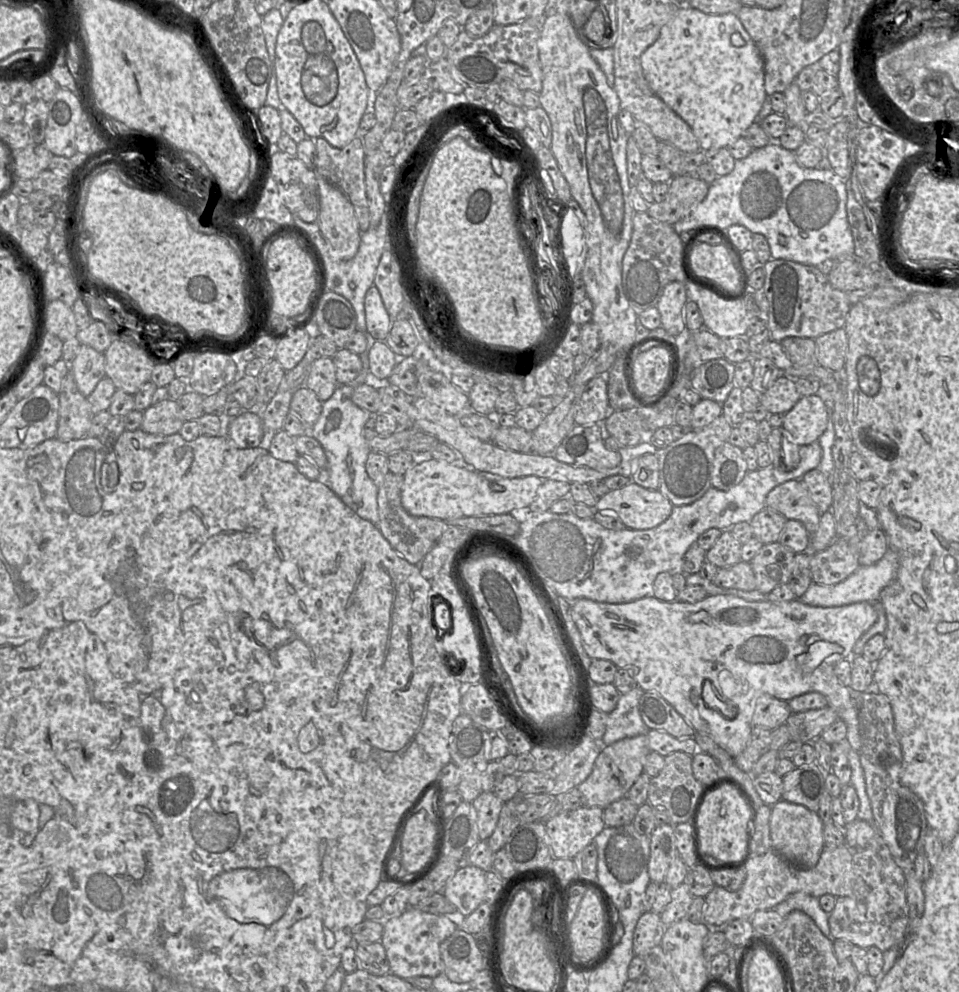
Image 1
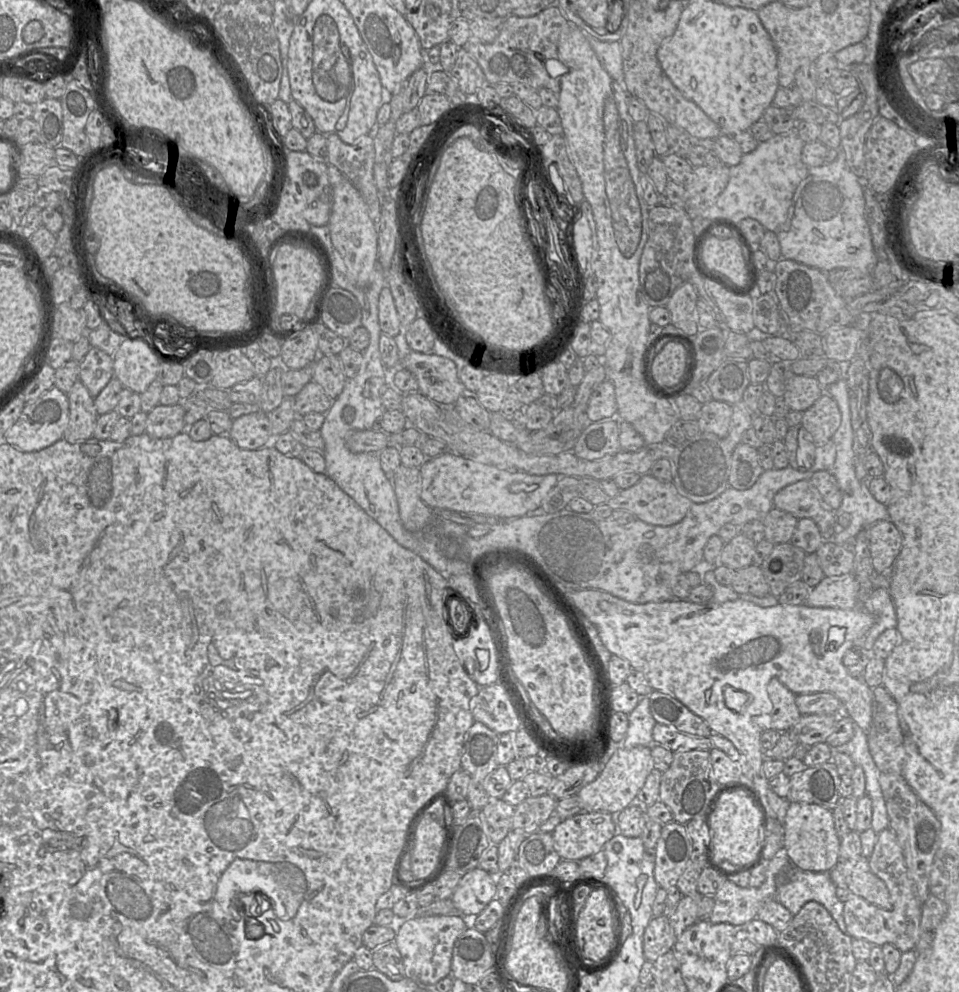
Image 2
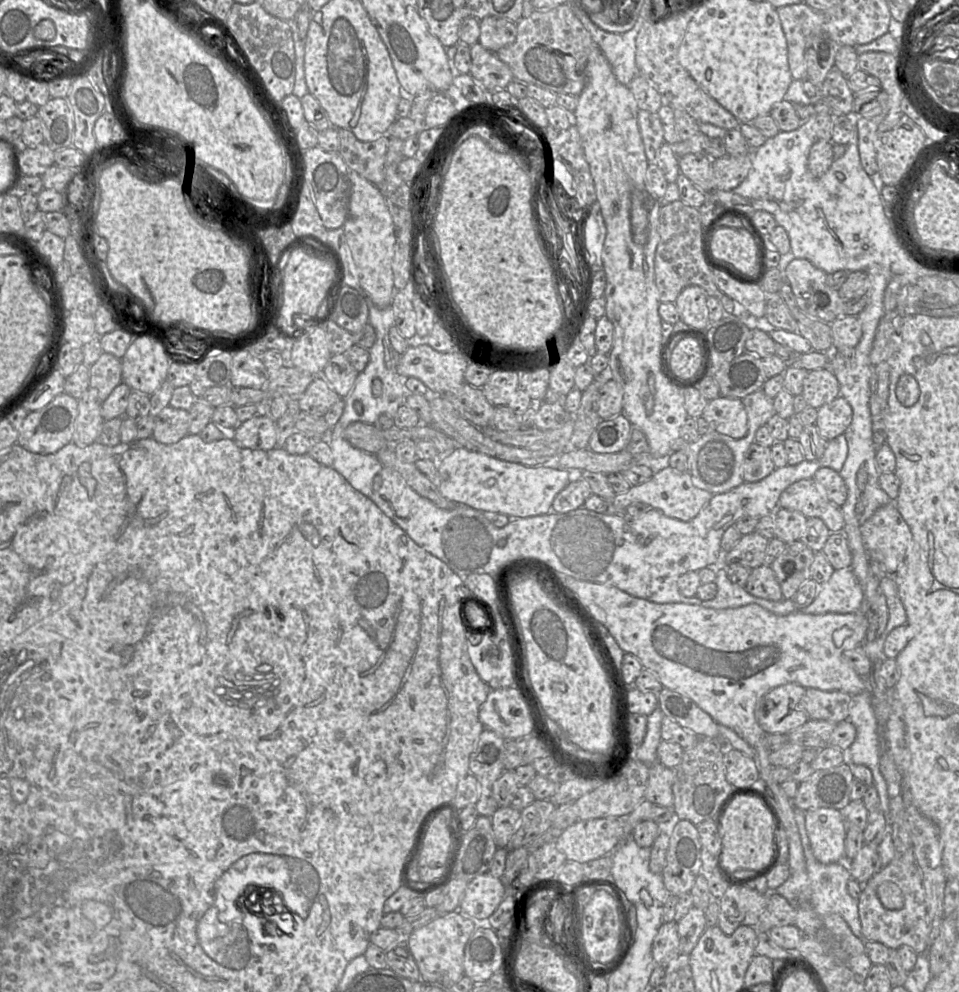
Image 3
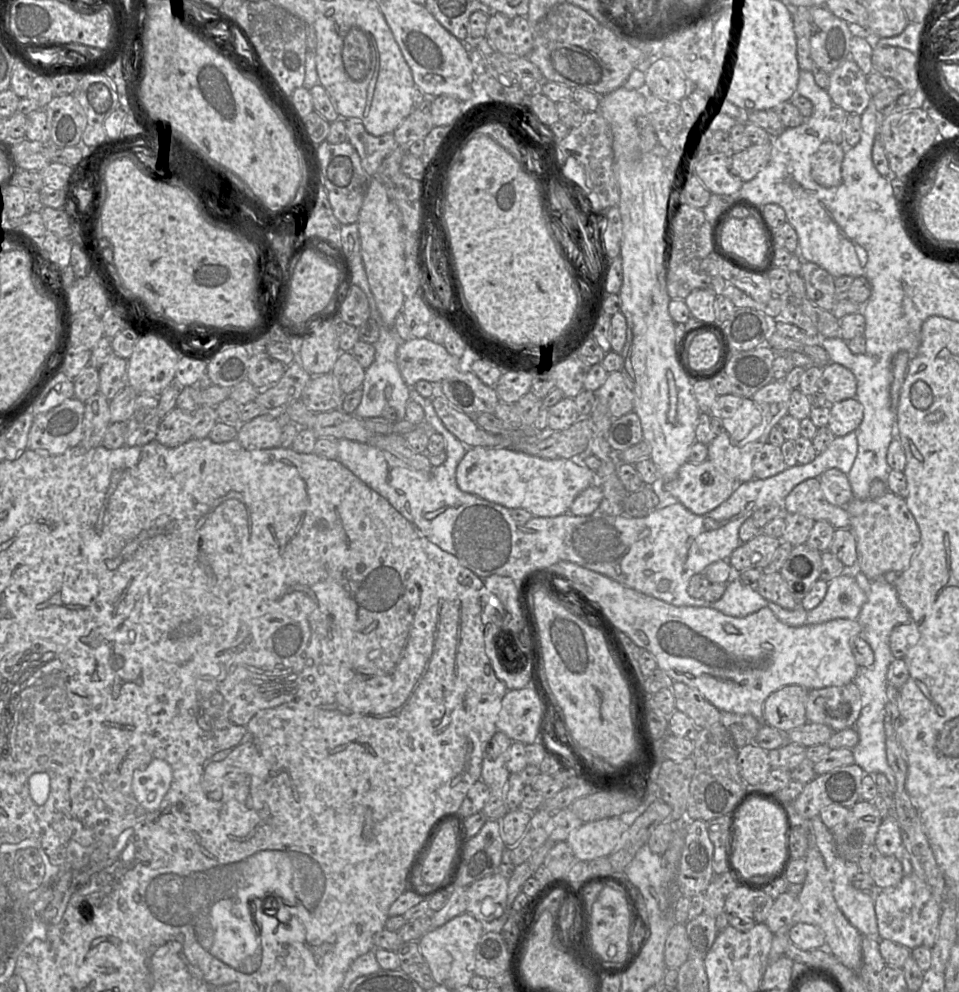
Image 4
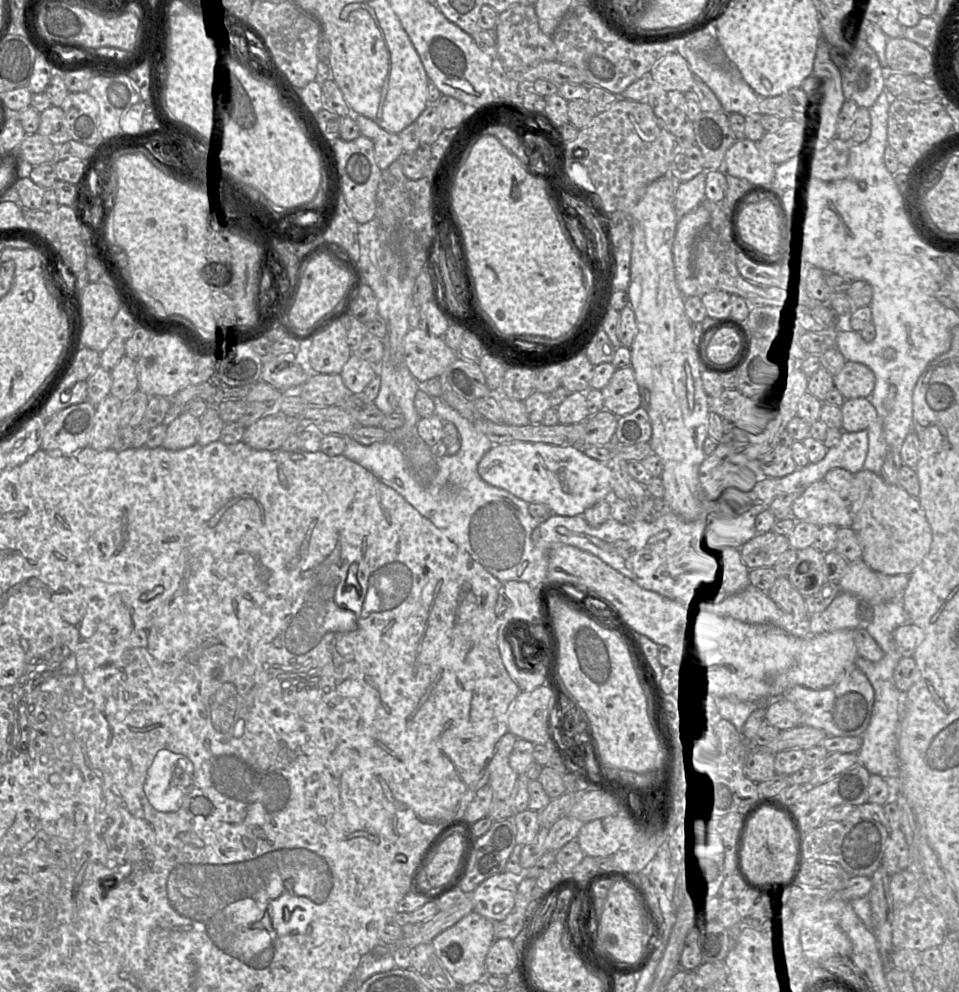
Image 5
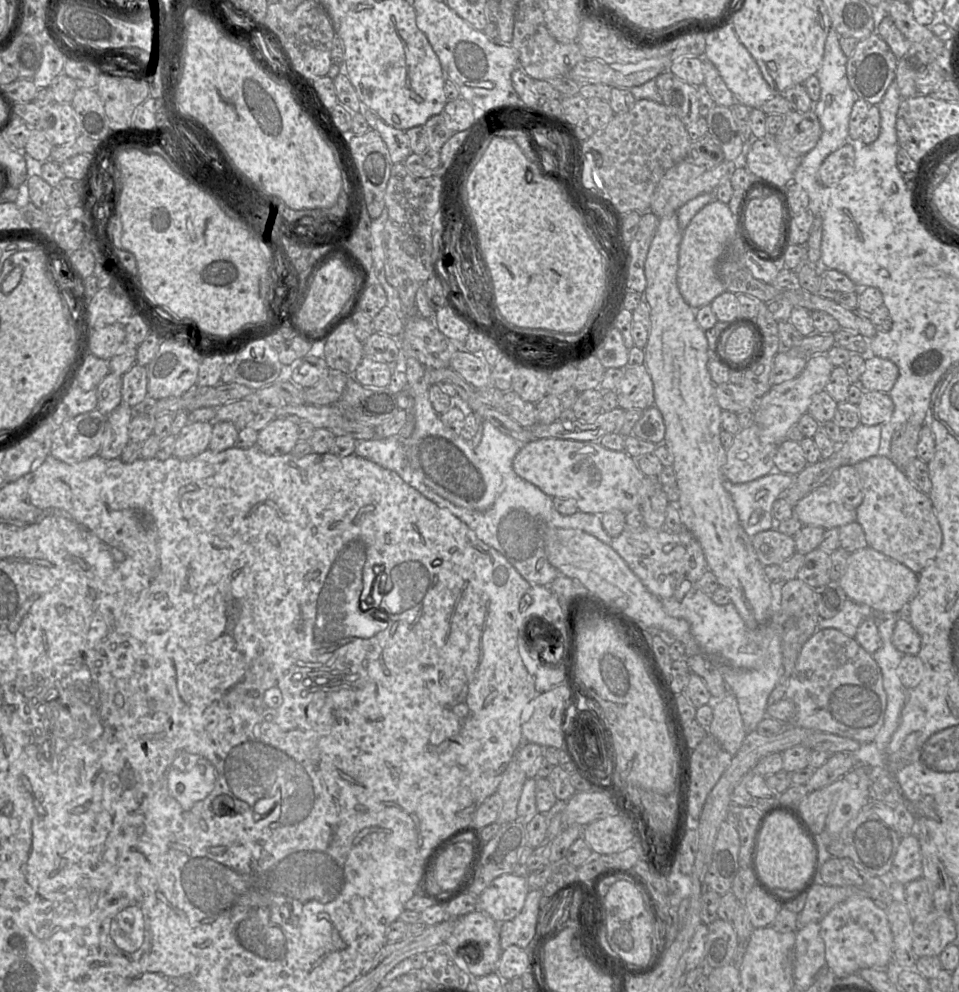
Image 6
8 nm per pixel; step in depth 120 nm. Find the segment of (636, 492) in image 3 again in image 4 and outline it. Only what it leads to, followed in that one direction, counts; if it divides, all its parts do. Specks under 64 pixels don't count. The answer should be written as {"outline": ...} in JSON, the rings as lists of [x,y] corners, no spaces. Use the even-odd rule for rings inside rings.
{"outline":[[[710,461],[685,463],[671,479],[661,480],[663,491],[686,509],[703,515],[727,500],[739,482],[721,473]]]}

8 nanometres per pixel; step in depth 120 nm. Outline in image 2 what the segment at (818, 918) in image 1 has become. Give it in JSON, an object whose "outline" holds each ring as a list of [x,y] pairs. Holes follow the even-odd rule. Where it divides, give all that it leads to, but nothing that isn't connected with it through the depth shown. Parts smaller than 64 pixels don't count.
{"outline":[[[790,866],[780,879],[775,899],[793,915],[807,902],[816,901],[829,911],[839,928],[846,932],[844,902],[838,899],[836,889],[829,872],[805,871]]]}

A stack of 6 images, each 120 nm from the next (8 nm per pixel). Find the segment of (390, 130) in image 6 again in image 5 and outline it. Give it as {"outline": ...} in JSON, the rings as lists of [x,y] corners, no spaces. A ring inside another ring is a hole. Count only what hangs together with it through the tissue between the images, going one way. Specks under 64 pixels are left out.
{"outline":[[[363,115],[356,116],[356,123],[361,134],[372,140],[376,162],[381,170],[388,168],[403,153],[398,134],[389,133]]]}

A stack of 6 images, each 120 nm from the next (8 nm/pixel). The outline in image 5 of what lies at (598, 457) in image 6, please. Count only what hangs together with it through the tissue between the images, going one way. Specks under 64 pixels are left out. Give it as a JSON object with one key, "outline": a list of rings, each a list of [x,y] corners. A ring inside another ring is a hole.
{"outline":[[[531,442],[494,444],[480,460],[478,473],[491,486],[507,490],[529,504],[545,504],[561,516],[582,515],[589,507],[612,495],[609,466],[575,447]]]}

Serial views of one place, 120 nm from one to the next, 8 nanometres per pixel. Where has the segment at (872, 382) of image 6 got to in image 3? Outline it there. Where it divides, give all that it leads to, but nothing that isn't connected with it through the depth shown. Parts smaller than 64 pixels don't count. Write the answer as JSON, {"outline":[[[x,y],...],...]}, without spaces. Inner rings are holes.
{"outline":[[[822,368],[810,371],[803,384],[801,396],[812,408],[832,402],[840,395],[839,382],[831,370]]]}

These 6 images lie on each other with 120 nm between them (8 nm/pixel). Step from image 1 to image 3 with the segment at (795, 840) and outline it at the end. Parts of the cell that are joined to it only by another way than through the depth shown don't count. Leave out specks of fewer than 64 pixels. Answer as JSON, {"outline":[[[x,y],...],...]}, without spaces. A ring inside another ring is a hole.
{"outline":[[[816,808],[804,812],[805,828],[815,858],[824,864],[847,861],[847,824],[840,810]]]}

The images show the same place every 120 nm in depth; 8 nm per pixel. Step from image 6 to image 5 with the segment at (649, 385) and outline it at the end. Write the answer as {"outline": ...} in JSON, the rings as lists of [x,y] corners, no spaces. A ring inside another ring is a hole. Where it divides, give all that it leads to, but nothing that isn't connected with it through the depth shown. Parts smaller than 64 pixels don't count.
{"outline":[[[631,366],[616,369],[601,391],[604,409],[618,417],[628,415],[642,405],[640,388]]]}

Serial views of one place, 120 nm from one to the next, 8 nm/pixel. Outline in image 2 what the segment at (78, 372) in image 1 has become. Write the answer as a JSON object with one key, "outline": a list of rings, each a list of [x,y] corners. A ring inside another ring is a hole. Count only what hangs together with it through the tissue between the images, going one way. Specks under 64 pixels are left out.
{"outline":[[[91,347],[80,362],[79,380],[95,398],[114,377],[113,356],[99,348]]]}

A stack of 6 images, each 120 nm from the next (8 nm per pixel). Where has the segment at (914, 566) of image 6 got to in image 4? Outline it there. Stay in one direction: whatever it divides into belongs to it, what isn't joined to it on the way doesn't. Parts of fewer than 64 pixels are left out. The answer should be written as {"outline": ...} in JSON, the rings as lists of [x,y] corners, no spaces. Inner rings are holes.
{"outline":[[[889,491],[873,500],[852,499],[845,507],[856,538],[857,573],[866,583],[900,574],[909,567],[919,549],[921,532],[904,498]]]}

